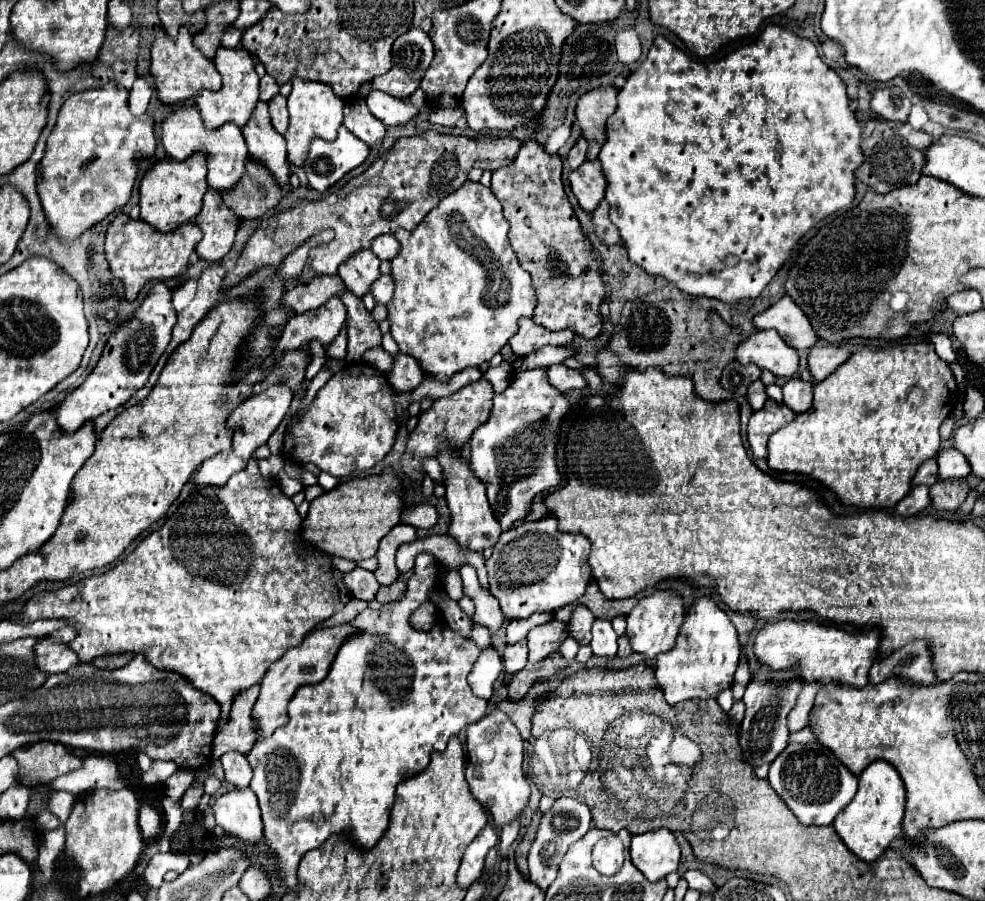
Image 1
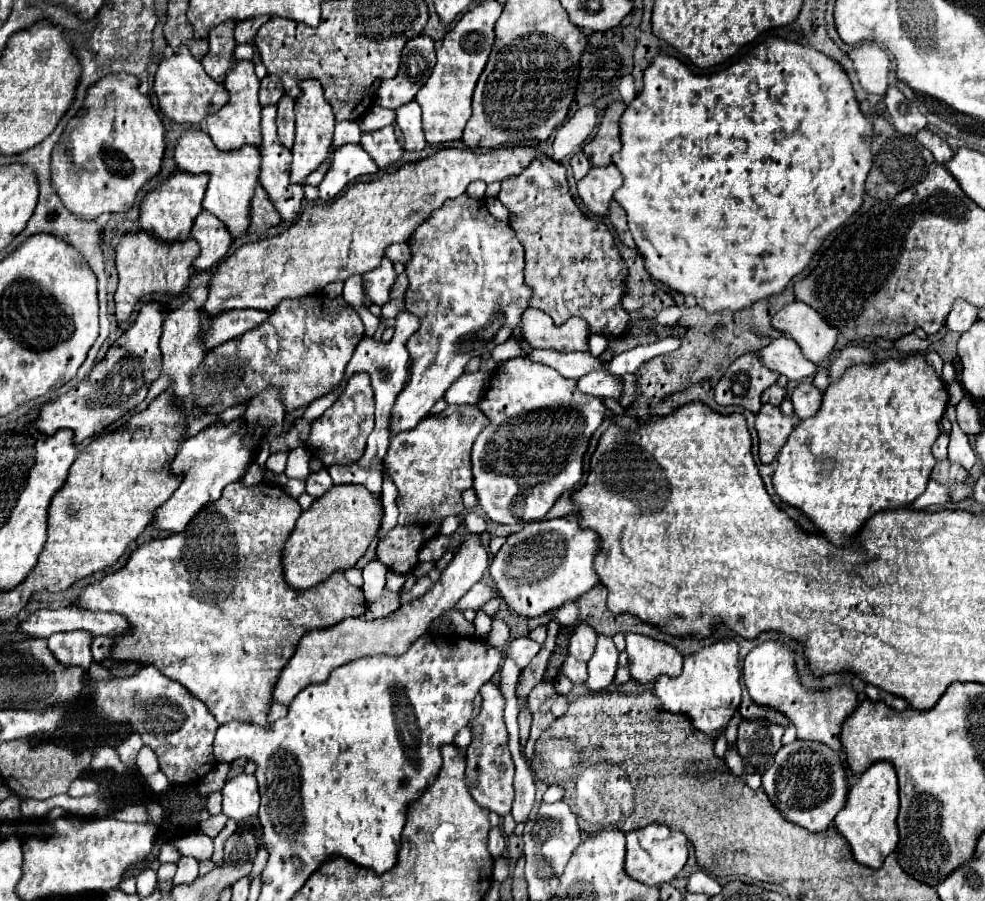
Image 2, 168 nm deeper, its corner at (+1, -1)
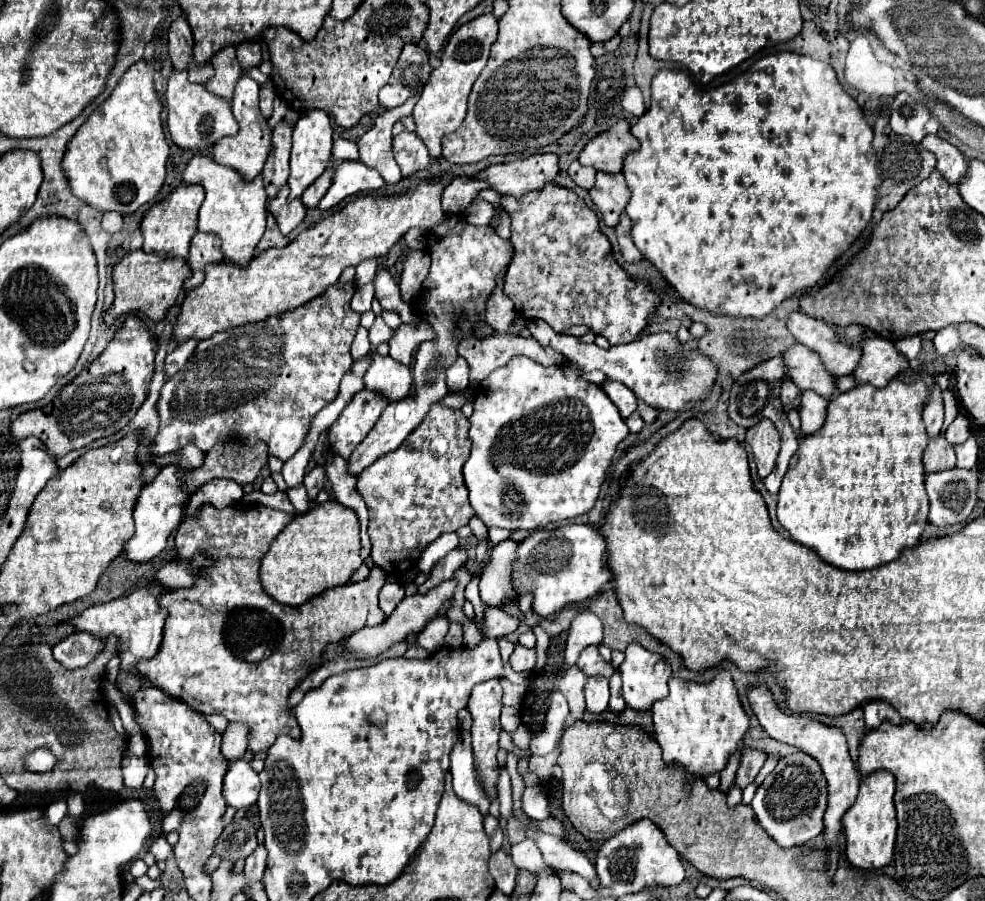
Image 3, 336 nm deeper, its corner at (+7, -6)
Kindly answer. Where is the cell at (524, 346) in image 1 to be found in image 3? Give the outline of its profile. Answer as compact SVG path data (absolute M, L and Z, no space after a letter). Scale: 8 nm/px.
M529 320L527 330L541 346L555 348L585 372L603 370L609 380L625 384L629 390L635 392L637 398L657 410L677 412L687 402L703 402L709 396L711 386L717 378L717 366L709 358L705 358L705 354L699 354L695 348L685 350L683 344L669 332L649 334L631 344L621 344L603 350L595 344L585 344L575 336L555 334L555 330L551 330L551 326L547 326L547 322L543 320Z

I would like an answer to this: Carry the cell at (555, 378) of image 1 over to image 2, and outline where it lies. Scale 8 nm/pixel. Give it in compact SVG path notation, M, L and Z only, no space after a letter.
M593 371L593 373L587 373L581 379L577 379L577 389L581 393L595 395L595 397L613 397L613 399L619 399L619 395L621 395L619 377L607 375L603 371Z

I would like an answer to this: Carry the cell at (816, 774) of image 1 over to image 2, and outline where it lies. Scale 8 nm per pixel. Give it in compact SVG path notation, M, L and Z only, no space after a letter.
M795 739L777 751L775 763L763 773L765 793L771 803L791 821L811 833L827 831L835 815L843 809L849 791L849 771L841 763L839 753L817 741Z

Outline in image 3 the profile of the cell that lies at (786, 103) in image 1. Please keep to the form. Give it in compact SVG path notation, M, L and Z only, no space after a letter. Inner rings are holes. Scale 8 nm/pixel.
M793 52L765 56L757 60L745 74L737 76L735 82L717 88L709 88L703 84L699 86L699 82L695 82L695 78L691 78L691 74L683 70L661 70L653 78L651 108L641 118L631 122L631 132L641 142L639 152L629 154L623 164L623 174L631 190L631 200L625 212L633 220L633 242L643 252L643 256L657 266L657 270L663 274L667 284L677 292L681 300L715 314L763 318L783 300L791 298L797 292L803 292L805 288L813 288L817 282L823 280L831 264L845 250L849 250L857 236L869 226L879 198L877 186L881 178L877 174L877 160L871 146L873 130L867 124L861 106L839 84L835 70L827 62L819 62L809 56ZM765 98L769 98L769 104L763 104Z

